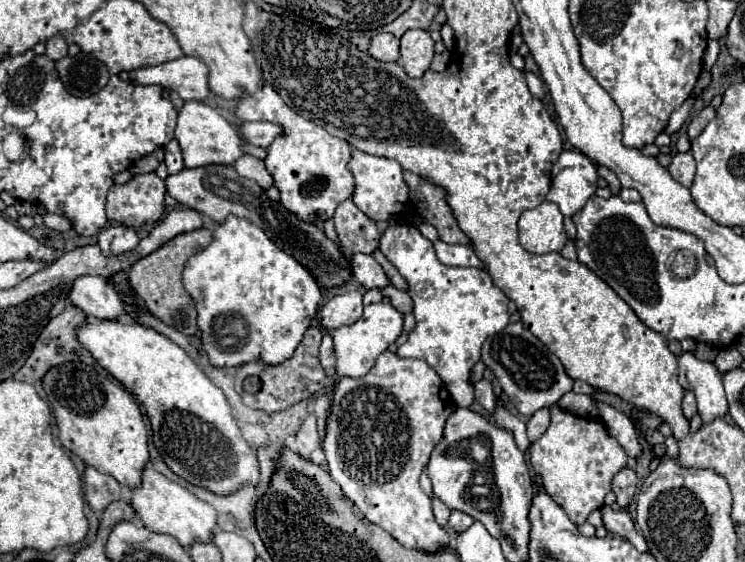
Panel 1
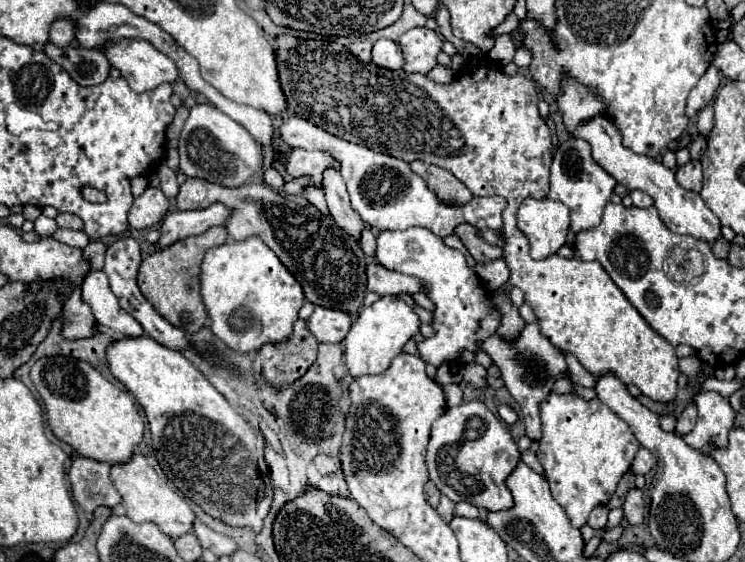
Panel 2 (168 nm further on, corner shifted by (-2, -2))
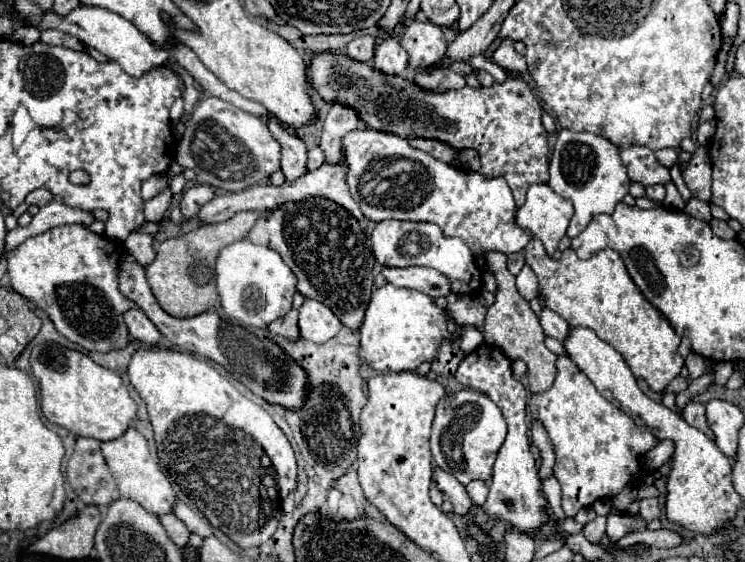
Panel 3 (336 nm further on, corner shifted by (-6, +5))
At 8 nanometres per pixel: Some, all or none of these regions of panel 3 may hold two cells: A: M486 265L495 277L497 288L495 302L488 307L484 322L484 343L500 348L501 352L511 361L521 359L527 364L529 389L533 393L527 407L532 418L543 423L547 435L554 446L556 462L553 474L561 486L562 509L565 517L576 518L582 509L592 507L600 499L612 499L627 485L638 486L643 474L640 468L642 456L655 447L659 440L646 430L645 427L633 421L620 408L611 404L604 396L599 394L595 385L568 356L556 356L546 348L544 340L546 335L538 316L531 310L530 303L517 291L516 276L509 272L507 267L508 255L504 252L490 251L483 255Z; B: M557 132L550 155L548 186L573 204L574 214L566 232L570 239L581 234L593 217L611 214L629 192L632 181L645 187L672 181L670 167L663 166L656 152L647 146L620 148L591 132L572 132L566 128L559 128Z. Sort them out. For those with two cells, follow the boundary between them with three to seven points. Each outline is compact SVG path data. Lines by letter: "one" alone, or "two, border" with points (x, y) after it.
A: two, border (557, 357), (555, 363), (557, 370), (553, 383), (546, 390), (533, 393)
B: two, border (618, 147), (617, 153), (620, 161), (632, 180)

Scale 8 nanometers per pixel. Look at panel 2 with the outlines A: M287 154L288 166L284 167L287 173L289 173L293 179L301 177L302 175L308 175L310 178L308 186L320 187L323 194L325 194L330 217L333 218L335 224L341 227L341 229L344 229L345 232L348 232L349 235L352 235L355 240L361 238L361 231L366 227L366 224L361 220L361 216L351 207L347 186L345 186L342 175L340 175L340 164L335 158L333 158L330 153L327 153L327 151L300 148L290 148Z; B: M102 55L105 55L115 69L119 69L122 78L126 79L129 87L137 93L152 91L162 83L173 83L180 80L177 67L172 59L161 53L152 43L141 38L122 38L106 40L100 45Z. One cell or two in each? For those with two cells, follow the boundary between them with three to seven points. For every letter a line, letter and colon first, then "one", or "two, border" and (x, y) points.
A: two, border (338, 169), (330, 164), (321, 173), (320, 186)
B: one

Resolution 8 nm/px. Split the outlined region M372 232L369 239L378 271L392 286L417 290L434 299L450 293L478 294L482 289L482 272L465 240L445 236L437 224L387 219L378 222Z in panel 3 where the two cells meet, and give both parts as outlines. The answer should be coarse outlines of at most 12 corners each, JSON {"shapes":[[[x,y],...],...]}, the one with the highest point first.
{"shapes":[[[387,219],[369,239],[377,266],[434,268],[450,293],[478,294],[465,240],[437,224]],[[379,266],[392,286],[447,297],[450,283],[425,266]]]}

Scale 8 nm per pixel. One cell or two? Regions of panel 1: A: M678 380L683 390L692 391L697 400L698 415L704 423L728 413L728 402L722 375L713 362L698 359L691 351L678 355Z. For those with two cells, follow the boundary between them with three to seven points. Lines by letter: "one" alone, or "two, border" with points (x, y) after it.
A: one

